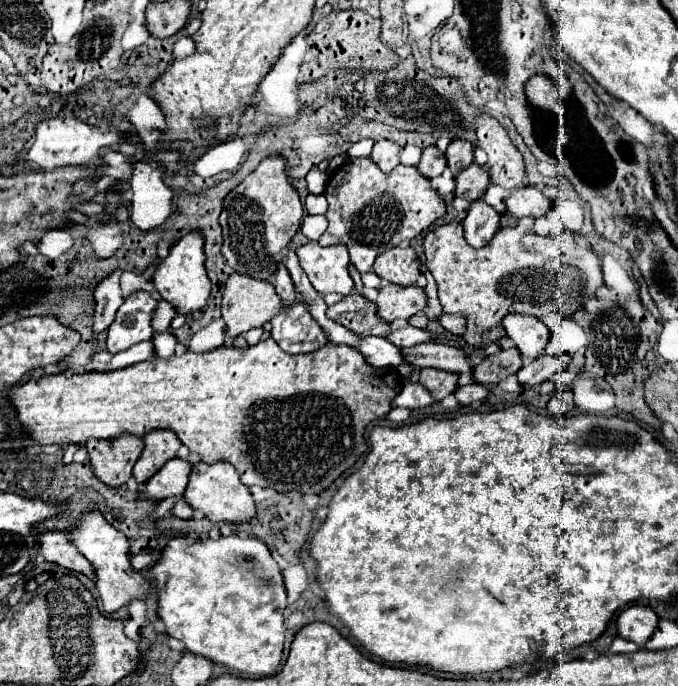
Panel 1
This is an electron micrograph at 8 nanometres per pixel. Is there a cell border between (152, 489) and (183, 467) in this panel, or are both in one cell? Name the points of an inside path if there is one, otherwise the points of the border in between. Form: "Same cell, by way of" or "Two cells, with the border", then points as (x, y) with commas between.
Same cell, by way of (171, 487)

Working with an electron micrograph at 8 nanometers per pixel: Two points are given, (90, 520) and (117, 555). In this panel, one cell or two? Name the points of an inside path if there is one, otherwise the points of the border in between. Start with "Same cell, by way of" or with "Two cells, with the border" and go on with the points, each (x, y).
Same cell, by way of (91, 547), (106, 558)

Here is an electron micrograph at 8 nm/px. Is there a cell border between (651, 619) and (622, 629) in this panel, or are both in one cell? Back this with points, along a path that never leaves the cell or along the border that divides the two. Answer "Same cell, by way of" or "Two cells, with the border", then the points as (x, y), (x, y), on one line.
Same cell, by way of (634, 613)

